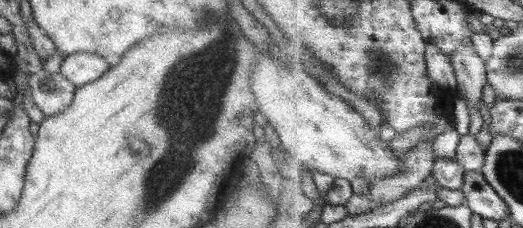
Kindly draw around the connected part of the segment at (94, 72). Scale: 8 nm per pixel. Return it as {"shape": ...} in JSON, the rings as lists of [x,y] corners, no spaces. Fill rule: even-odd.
{"shape":[[[75,52],[64,56],[59,73],[77,88],[102,76],[108,67],[104,57],[90,52]]]}

